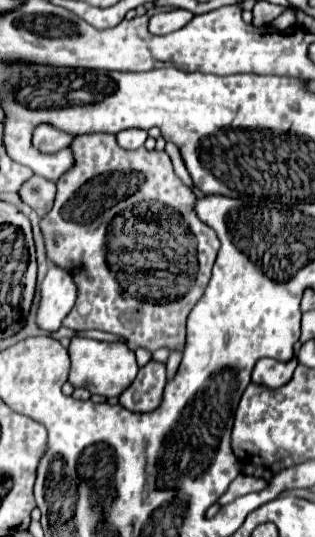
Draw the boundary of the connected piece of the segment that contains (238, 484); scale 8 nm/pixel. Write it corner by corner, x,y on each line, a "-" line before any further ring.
240,473
240,475
232,481
232,485
228,487
228,493
224,493
224,497
220,497
220,505
228,505
230,501
238,499
240,495
248,495
248,493
252,493
252,491
262,491
262,489
266,489
266,487
268,487
268,481

